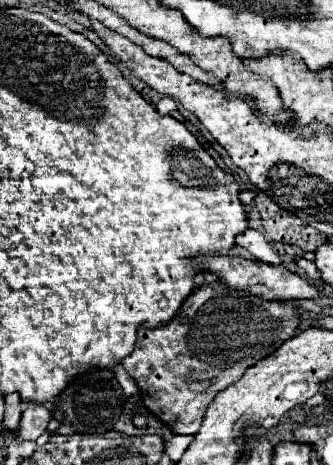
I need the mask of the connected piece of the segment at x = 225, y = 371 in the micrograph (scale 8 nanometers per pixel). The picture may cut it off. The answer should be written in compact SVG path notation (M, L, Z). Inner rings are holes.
M215 279L215 285L205 283L201 285L179 309L179 315L165 327L159 329L139 329L135 351L123 359L123 367L135 379L139 387L139 395L143 405L169 427L175 435L195 435L199 431L203 413L209 401L229 387L231 383L239 381L241 375L261 361L263 357L271 355L275 349L283 345L283 341L291 339L299 327L301 311L283 301L269 301L247 291L237 291L227 287L223 281Z

